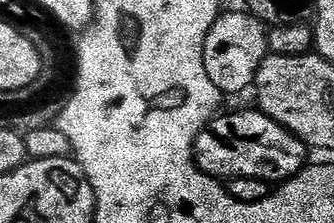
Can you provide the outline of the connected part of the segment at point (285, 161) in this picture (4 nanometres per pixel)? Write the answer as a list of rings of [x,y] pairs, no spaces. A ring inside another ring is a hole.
[[[258,108],[220,113],[193,139],[195,164],[211,178],[252,178],[268,184],[282,184],[308,165],[309,147],[293,132],[277,124]]]

